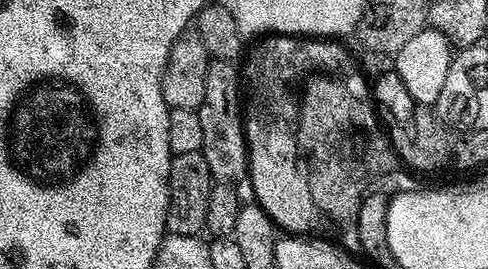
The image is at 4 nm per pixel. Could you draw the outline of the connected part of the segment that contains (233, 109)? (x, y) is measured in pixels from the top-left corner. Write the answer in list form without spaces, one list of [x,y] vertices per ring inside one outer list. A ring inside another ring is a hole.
[[[210,60],[207,67],[207,88],[197,114],[199,123],[203,123],[203,147],[200,153],[207,159],[207,167],[211,167],[218,182],[236,182],[236,177],[240,173],[242,176],[247,169],[247,146],[243,101],[239,96],[239,69],[234,62]]]

